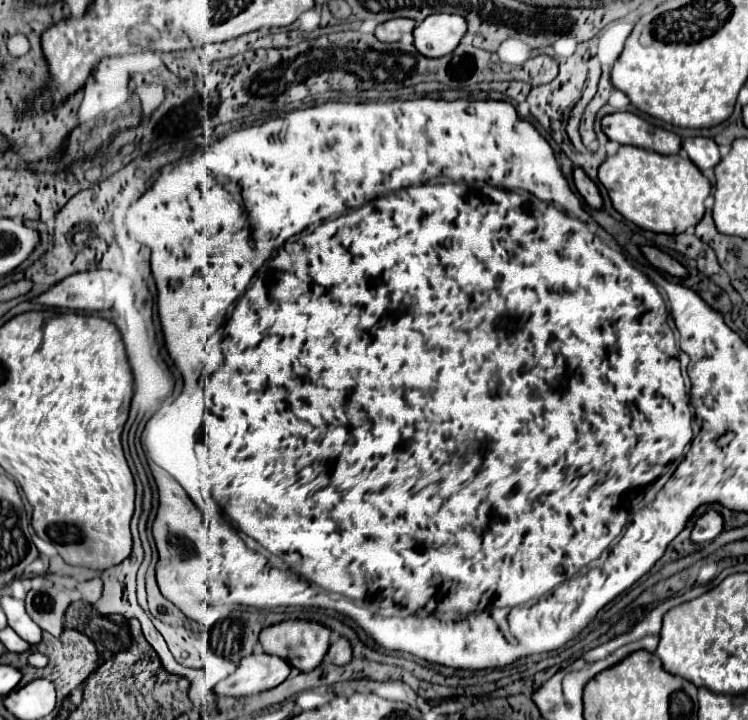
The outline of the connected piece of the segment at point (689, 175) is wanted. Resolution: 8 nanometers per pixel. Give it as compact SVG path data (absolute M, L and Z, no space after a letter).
M620 146L614 156L606 156L606 160L600 164L598 180L608 190L612 206L626 220L658 234L678 234L696 226L704 216L704 200L710 196L710 182L702 176L698 168L690 164L690 158L686 158L684 152L674 156L662 156L658 152L650 152L636 146Z

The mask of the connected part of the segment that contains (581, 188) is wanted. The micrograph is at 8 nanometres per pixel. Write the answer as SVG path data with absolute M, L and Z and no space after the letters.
M574 168L572 172L572 178L574 178L574 184L576 184L576 190L582 194L582 198L588 202L588 206L592 208L602 208L602 198L600 198L600 192L596 188L596 184L586 176L586 172L582 168Z

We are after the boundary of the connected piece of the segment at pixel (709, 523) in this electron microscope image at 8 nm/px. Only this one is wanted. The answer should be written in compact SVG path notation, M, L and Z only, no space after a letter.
M706 512L702 518L696 520L696 526L690 534L690 540L694 544L706 544L714 540L722 532L722 518L718 512Z

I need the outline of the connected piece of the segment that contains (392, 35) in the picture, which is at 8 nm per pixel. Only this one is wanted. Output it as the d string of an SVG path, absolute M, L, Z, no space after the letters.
M394 18L394 20L390 20L390 22L378 24L374 34L376 34L376 38L378 38L380 42L398 42L400 36L402 36L404 32L414 30L414 26L416 26L416 22L410 20L410 18Z

